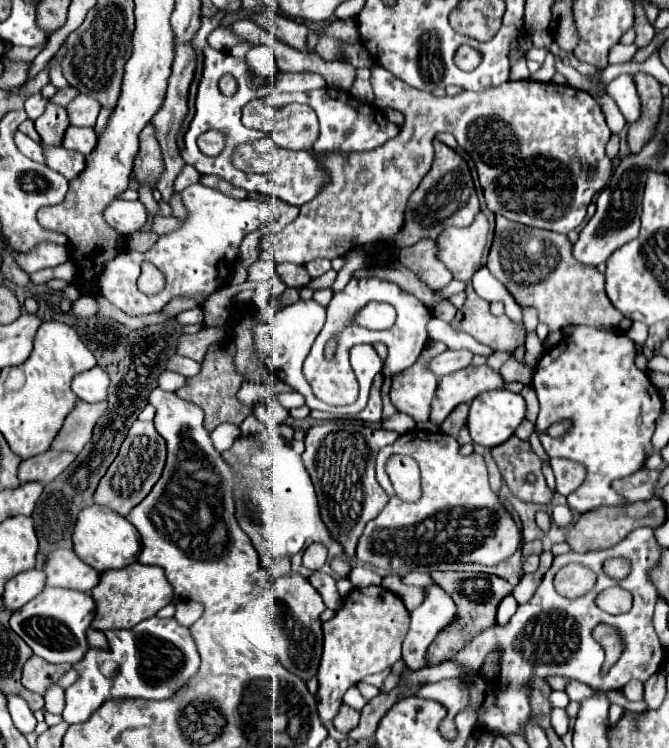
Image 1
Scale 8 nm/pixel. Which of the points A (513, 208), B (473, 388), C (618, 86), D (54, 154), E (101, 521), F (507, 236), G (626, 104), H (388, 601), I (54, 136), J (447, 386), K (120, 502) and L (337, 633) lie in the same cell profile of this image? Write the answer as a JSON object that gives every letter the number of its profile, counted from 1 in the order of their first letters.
{"A":1,"B":2,"C":3,"D":4,"E":5,"F":6,"G":3,"H":7,"I":8,"J":2,"K":9,"L":7}

